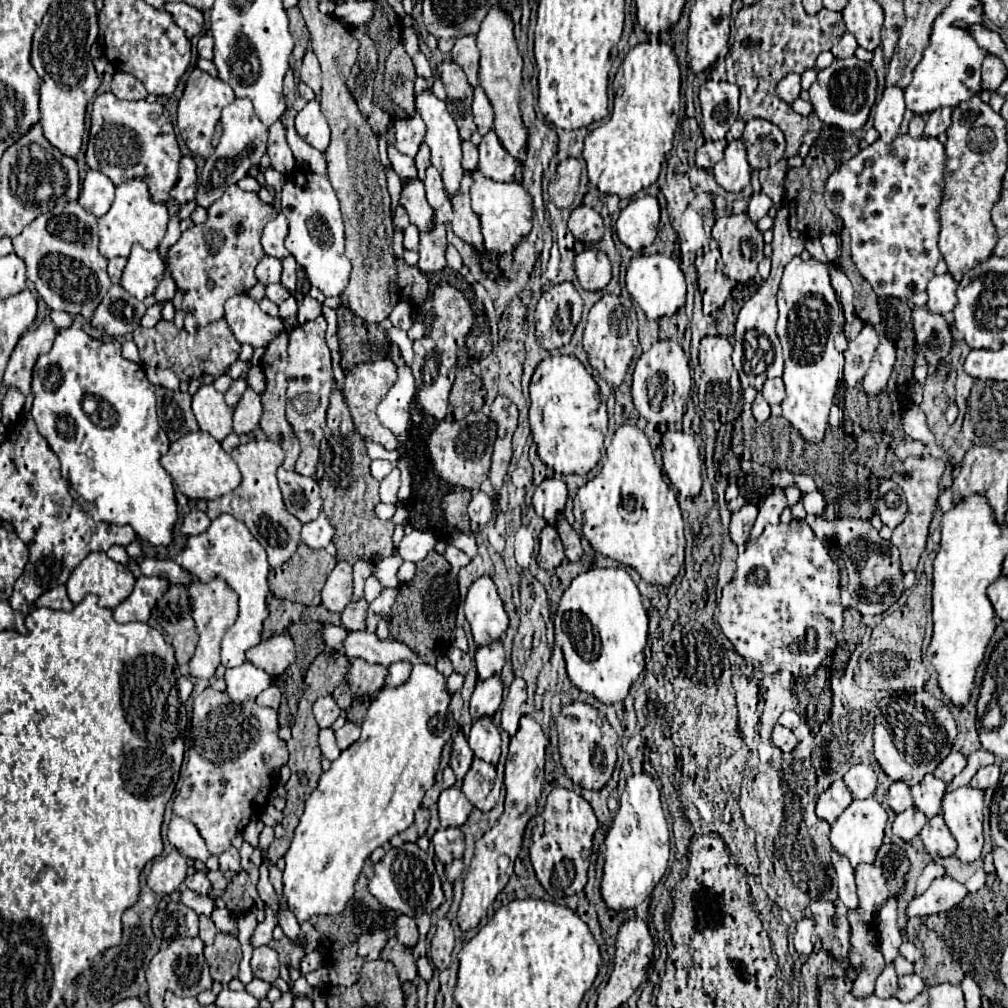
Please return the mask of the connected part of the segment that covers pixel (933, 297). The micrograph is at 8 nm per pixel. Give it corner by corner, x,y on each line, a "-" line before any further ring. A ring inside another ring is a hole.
949,272
935,276
927,286
927,294
929,294
927,308
935,314
951,312
955,306
955,286
957,286
957,282
953,280
953,276

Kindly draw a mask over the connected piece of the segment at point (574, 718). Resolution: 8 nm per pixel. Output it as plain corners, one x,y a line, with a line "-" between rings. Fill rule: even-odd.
575,700
563,706
555,722
559,730
559,754
567,776
587,790
601,790
611,778
617,762
617,732
611,728
605,714
587,702

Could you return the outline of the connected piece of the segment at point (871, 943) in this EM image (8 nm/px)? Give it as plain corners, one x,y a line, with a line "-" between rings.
887,826
885,830
885,838
883,844
877,852
877,858
873,864
859,864
855,868
855,876
857,876
857,898
859,898
859,906
851,908
847,912
849,924
851,924
851,950
849,950
849,960
855,968
859,968
857,978
853,982
853,990
851,994
855,996
867,996
873,994
875,990
875,980
881,974
885,960
883,954
879,950
877,944
877,912
879,908
893,896
899,896
905,888
907,882
907,872
909,872
909,858
905,856
905,842
901,838
897,838
895,834
891,834
891,828

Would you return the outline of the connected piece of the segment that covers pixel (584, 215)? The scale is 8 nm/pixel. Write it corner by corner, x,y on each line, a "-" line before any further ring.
581,204
569,216
569,230
581,242
595,244
603,236
603,218
595,208

